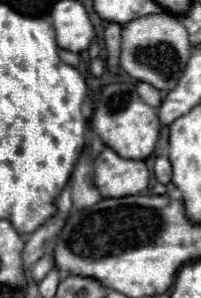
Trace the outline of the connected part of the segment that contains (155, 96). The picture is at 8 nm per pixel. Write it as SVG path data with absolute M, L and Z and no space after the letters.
M137 83L137 93L139 93L139 97L141 97L147 105L151 105L151 107L159 107L161 101L163 101L161 91L153 89L149 83Z

